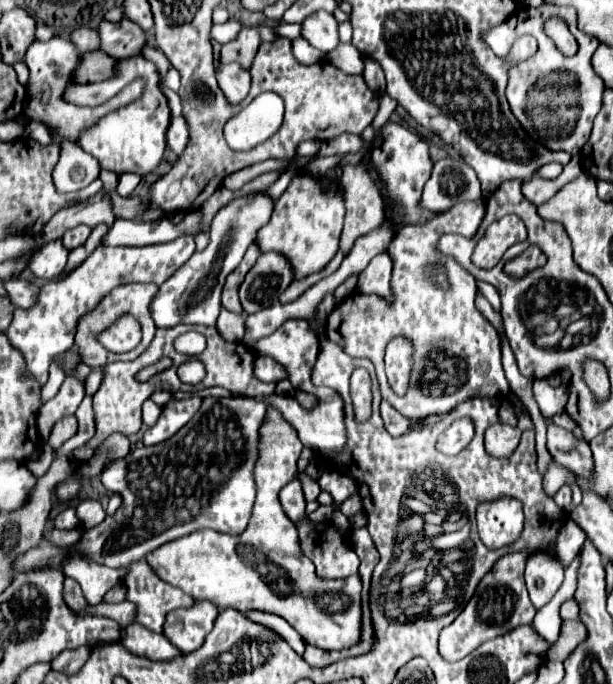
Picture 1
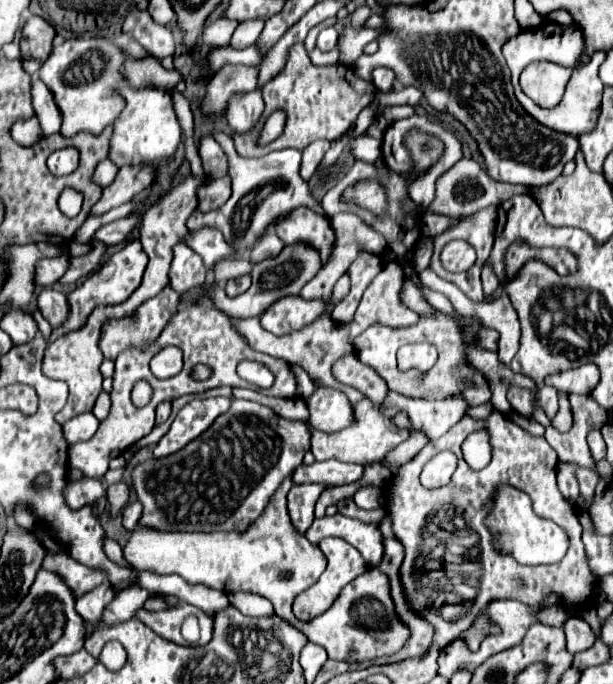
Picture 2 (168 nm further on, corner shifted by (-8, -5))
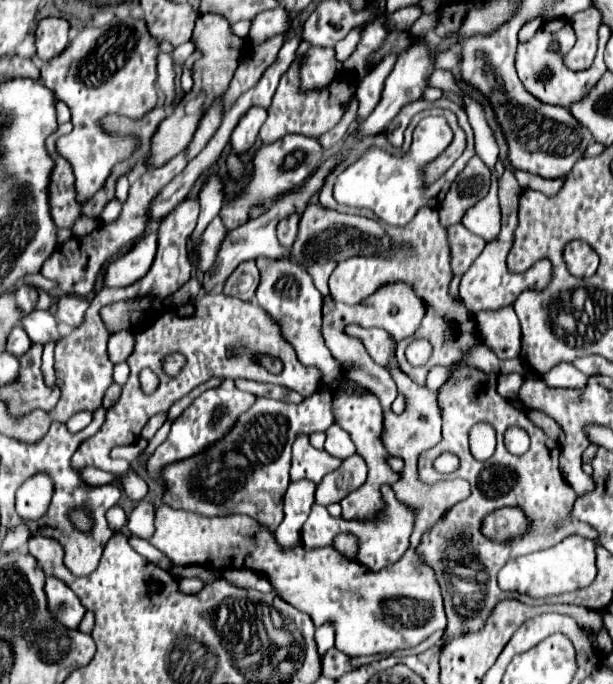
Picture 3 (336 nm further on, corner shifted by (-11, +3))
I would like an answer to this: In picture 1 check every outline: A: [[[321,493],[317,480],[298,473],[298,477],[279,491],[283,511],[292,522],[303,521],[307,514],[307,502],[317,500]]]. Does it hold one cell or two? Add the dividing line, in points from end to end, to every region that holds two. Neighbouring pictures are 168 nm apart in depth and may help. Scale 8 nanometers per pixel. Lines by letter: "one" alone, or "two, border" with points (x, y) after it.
A: two, border (298, 477), (302, 482), (302, 491), (306, 502)

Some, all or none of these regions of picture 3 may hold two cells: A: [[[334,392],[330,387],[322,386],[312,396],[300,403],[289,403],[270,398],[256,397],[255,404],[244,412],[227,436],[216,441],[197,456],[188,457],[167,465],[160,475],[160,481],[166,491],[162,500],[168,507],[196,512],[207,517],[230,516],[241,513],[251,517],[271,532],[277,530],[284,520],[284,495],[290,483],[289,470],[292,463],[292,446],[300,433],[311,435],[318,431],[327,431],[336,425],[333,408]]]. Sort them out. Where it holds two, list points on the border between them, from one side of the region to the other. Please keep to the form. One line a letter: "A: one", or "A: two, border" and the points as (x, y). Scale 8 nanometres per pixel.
A: one

